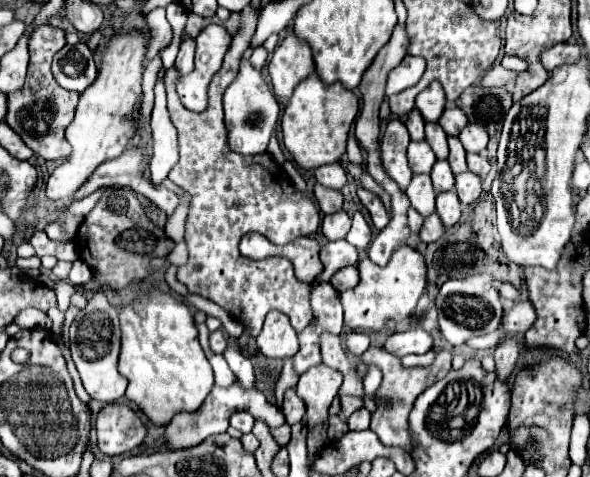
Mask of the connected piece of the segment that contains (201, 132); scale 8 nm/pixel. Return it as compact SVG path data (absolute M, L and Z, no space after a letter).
M250 19L250 23L246 23L246 31L232 37L222 69L210 83L208 109L204 113L192 113L180 103L174 89L178 77L174 67L168 69L164 79L168 91L168 113L178 129L180 147L180 159L168 173L168 179L192 195L184 233L190 257L188 263L178 269L178 281L182 281L190 293L202 295L220 305L236 321L240 321L244 329L250 329L252 337L258 337L264 317L272 309L286 313L296 331L306 329L312 321L312 287L296 279L294 267L288 259L268 257L262 261L252 261L242 257L238 251L240 237L256 231L266 235L274 245L292 243L298 237L316 233L320 225L320 209L308 195L294 187L288 175L278 169L278 163L268 153L244 157L228 147L222 95L238 73L238 63L250 45L254 27L256 23Z

